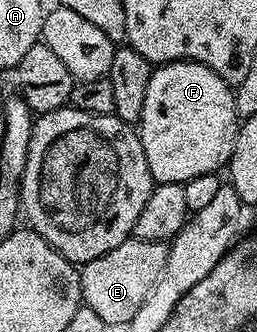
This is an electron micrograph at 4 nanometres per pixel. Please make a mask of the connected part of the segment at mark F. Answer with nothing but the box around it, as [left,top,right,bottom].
[140,61,240,185]

